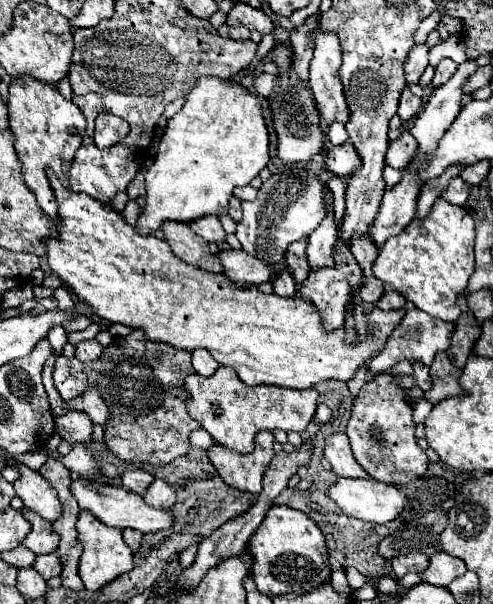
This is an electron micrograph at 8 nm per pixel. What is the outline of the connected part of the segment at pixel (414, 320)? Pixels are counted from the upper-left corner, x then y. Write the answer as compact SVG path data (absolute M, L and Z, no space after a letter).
M408 307L402 325L398 325L396 331L390 335L390 339L386 341L384 351L380 351L376 357L370 359L368 367L372 369L372 373L384 373L390 367L394 367L396 363L400 363L402 359L406 359L406 361L420 361L426 367L430 367L438 351L448 351L448 347L450 347L450 333L452 331L454 331L454 323L440 321L440 319L436 319L436 317L432 317L432 315L424 313L424 311L418 311L416 307Z

